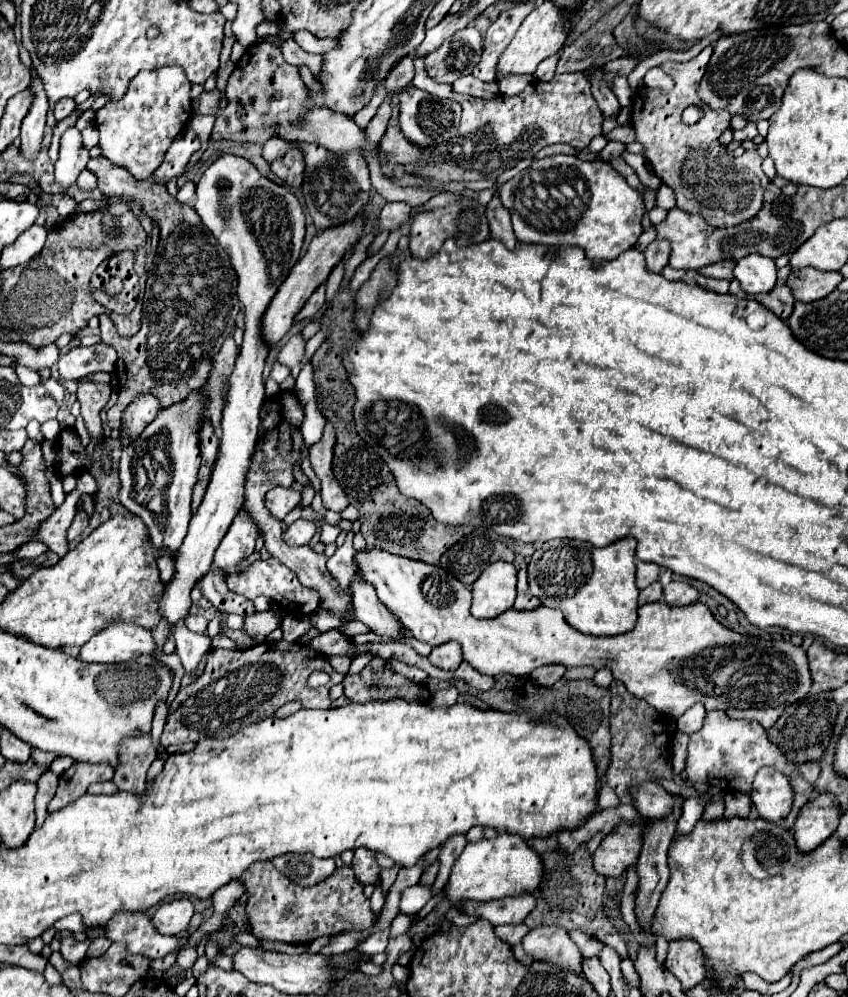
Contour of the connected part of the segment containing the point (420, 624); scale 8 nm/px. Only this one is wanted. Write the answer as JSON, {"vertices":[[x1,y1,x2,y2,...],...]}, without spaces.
{"vertices":[[368,547,364,551,358,551,354,559,358,565,358,573,354,577,370,583,376,589,378,599,390,609,390,613,402,623,402,627,410,631,412,637,430,643,432,647,442,645,446,641,458,641,462,645,464,659,474,669,490,677,498,673,530,675,536,667,548,663,560,663,566,667,592,665,596,669,610,667,614,679,622,681,632,695,644,699,656,711,676,719,682,717,696,703,702,703,706,711,732,709,732,707,736,709,750,709,750,707,768,709,782,705,786,707,806,697,806,693,810,693,812,687,808,659,802,647,796,647,790,641,774,643,774,641,764,641,758,637,734,633,724,625,720,625,710,613,708,605,704,603,694,603,688,607,672,607,666,605,664,601,646,603,640,607,638,623,632,631,614,637,594,637,594,635,578,633,564,621,564,615,558,609,548,609,548,607,540,607,526,613,508,609,496,619,476,619,470,613,471,588,462,585,462,581,458,581,456,577,450,577,450,573,446,573,444,569,438,569,438,565,426,565,424,561,398,557,380,547]]}

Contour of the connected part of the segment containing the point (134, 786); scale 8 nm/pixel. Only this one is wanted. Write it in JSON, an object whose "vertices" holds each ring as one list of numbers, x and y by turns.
{"vertices":[[150,735,126,739,120,747,120,763,112,781,120,791,142,795,146,791,146,771,154,759,156,749]]}

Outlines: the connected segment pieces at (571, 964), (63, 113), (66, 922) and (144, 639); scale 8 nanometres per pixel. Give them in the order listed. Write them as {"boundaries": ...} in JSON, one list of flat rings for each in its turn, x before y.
{"boundaries":[[[536,927,522,939,524,951,536,961,550,961,552,965,562,965,584,977,582,953,560,927]],[[62,99,62,101,58,101,58,105,54,107,54,117,60,121,60,119,68,117,68,115,74,111,74,107,76,107,74,99]],[[76,913,58,919,58,921,54,923,54,927,56,927,56,931,64,931,64,929,68,929,68,931,72,931,72,933,78,933,78,931,90,931,90,927,82,925,82,917,78,917]],[[112,621,82,645,78,659,86,663,120,663,154,649,156,643,148,629,128,621]]]}

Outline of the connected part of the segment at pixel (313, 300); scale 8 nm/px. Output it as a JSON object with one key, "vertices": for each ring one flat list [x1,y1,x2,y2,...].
{"vertices":[[320,285,312,297,306,301,306,305,302,307,302,311,298,313,298,319,310,319,316,311,320,311,320,307,324,305,324,285]]}

